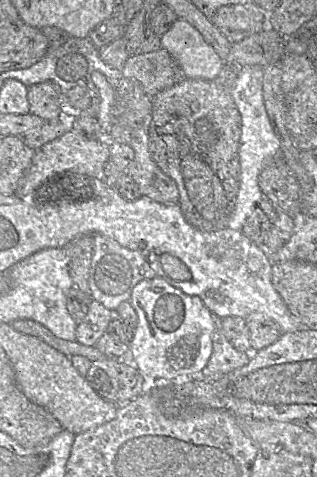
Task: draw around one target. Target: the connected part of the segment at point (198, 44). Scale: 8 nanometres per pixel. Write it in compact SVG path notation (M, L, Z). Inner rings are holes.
M177 18L172 27L161 36L161 48L166 49L177 61L187 78L214 80L223 71L224 61L206 43L201 33L183 19Z

